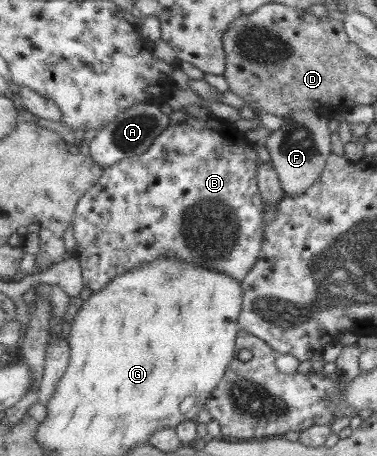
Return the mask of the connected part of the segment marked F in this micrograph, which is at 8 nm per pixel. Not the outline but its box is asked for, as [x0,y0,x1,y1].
[263,106,331,194]

